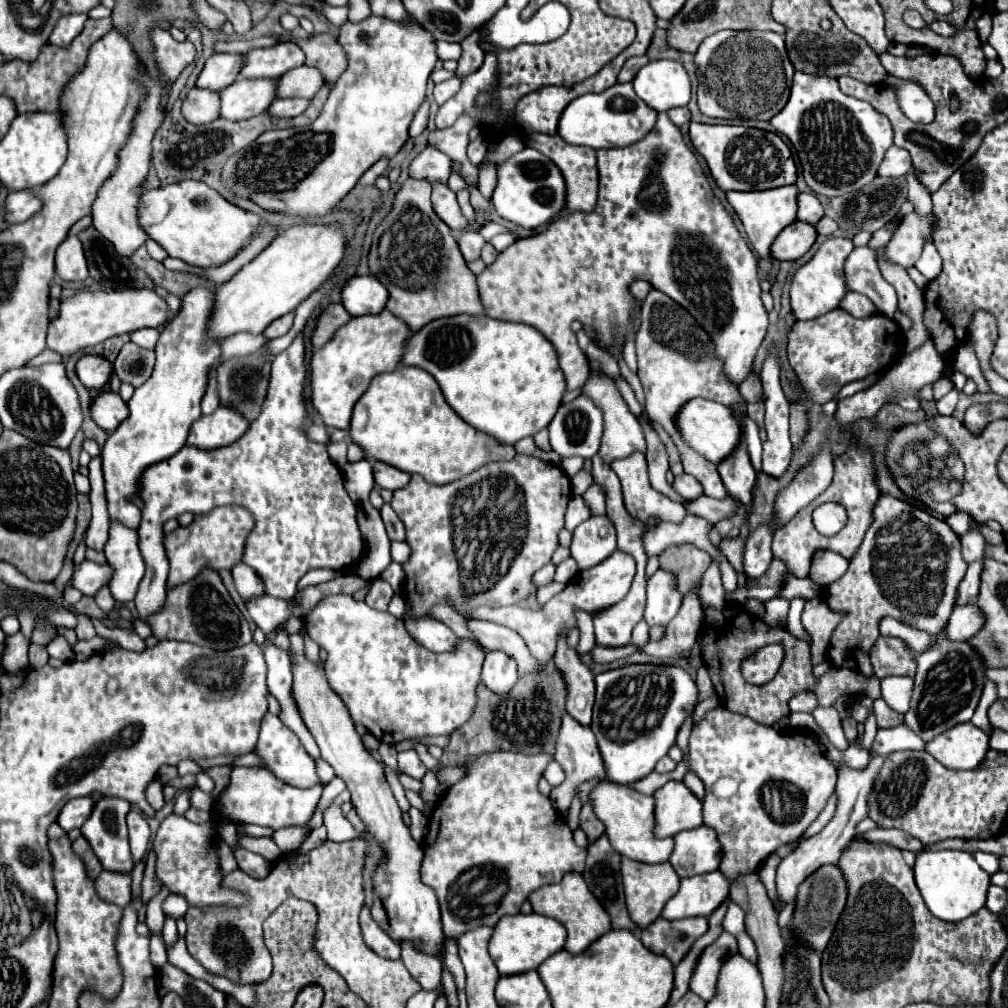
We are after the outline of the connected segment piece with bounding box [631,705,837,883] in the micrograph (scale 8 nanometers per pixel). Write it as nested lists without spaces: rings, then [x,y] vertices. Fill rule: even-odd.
[[[717,705],[715,709],[707,711],[705,717],[693,725],[691,737],[689,737],[689,753],[683,755],[683,761],[677,763],[677,767],[671,773],[651,773],[647,779],[639,779],[639,783],[631,783],[631,787],[637,787],[637,791],[643,791],[645,795],[653,795],[659,787],[663,787],[667,781],[683,779],[689,771],[693,771],[705,785],[705,801],[703,801],[703,825],[715,829],[723,857],[719,871],[733,883],[737,877],[747,875],[759,867],[761,861],[765,861],[777,847],[797,839],[825,809],[827,801],[835,793],[837,783],[837,767],[827,759],[821,743],[807,731],[785,731],[779,733],[767,725],[755,723],[745,715],[733,713],[723,705]],[[721,777],[731,777],[737,781],[739,789],[735,795],[727,799],[719,799],[711,793],[711,787]]]

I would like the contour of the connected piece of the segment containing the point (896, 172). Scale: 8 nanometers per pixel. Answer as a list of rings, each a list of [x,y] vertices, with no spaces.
[[[889,147],[883,163],[879,165],[879,177],[903,177],[911,169],[911,157],[901,147]]]

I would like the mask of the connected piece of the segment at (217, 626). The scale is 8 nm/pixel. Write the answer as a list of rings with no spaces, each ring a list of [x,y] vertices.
[[[205,567],[191,581],[167,589],[165,605],[147,619],[147,625],[151,627],[153,637],[157,637],[159,641],[161,639],[189,641],[195,645],[209,645],[219,651],[227,651],[253,641],[249,623],[233,603],[219,573],[215,569],[211,571],[211,567]]]

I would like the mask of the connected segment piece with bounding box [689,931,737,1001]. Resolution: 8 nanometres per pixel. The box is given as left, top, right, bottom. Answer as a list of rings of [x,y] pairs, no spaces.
[[[721,933],[721,937],[703,949],[699,955],[691,981],[689,981],[689,991],[697,993],[703,1001],[709,1001],[715,993],[715,983],[717,983],[717,973],[723,963],[723,959],[729,955],[729,951],[737,945],[737,939],[731,933]]]

